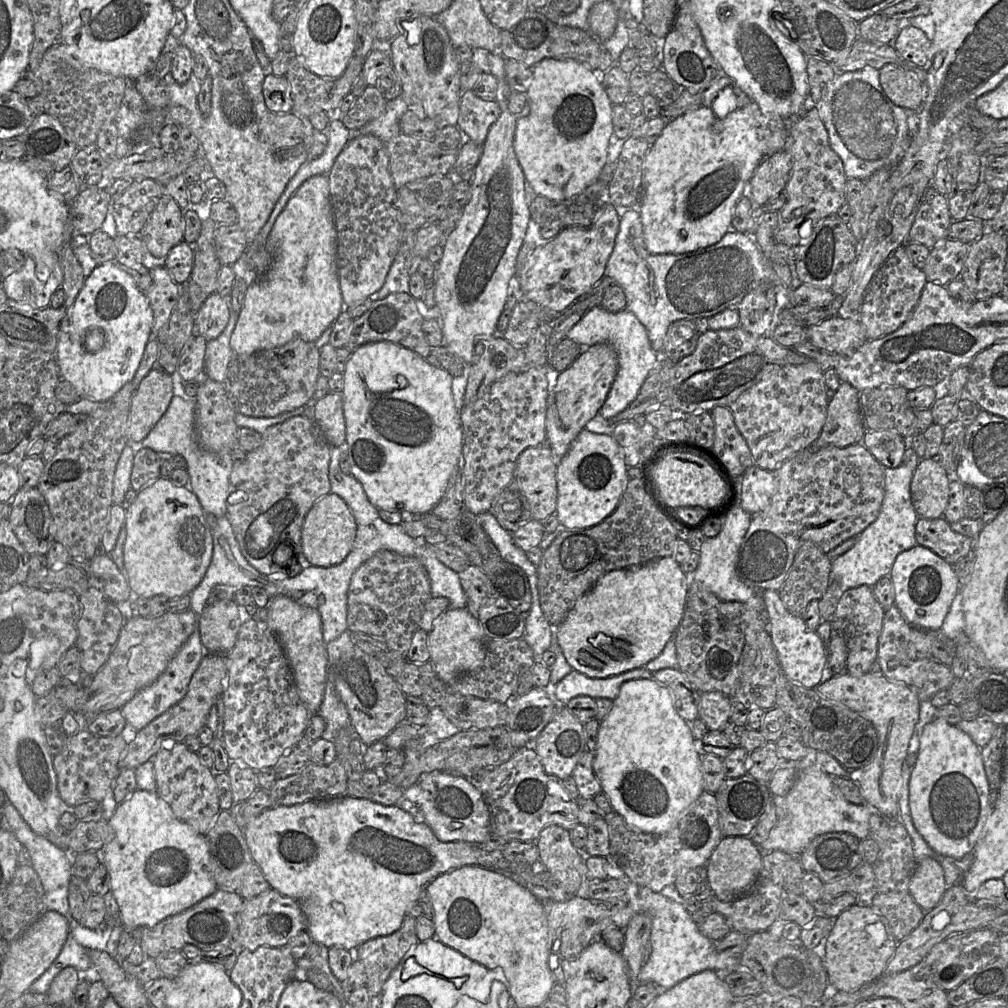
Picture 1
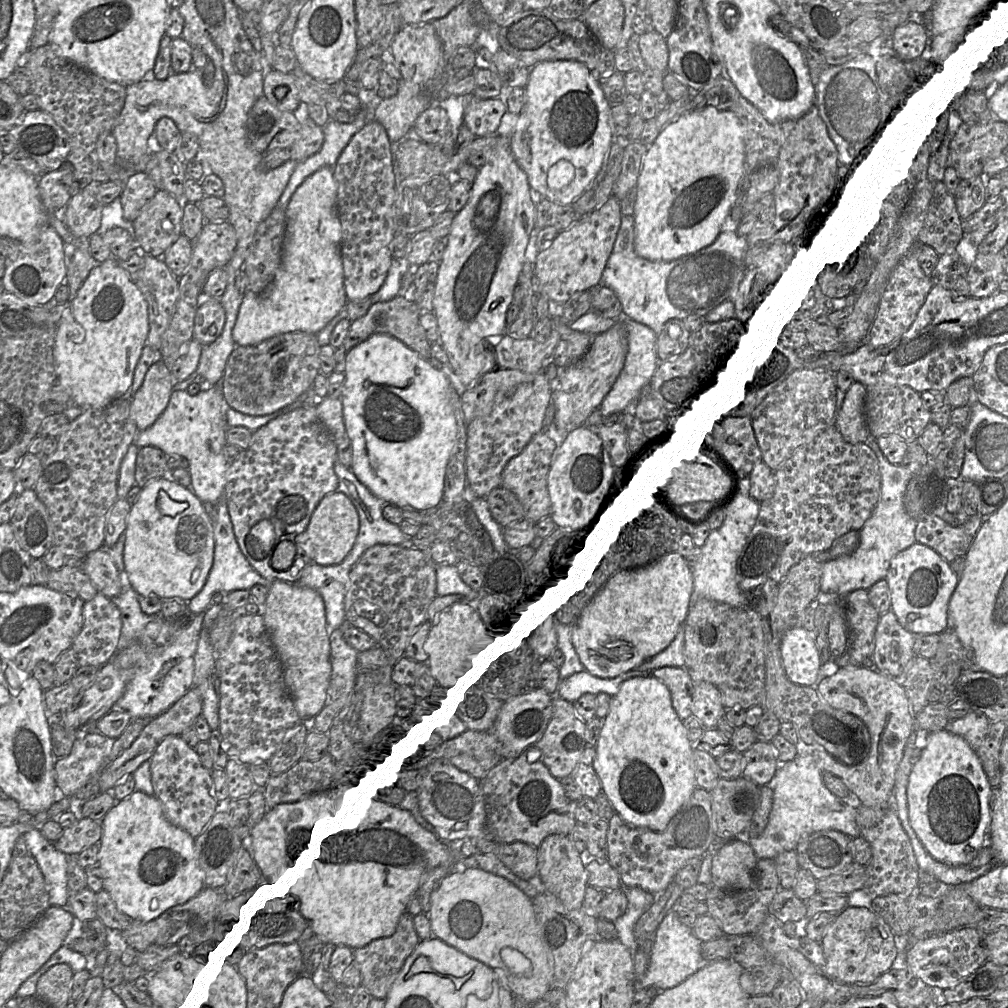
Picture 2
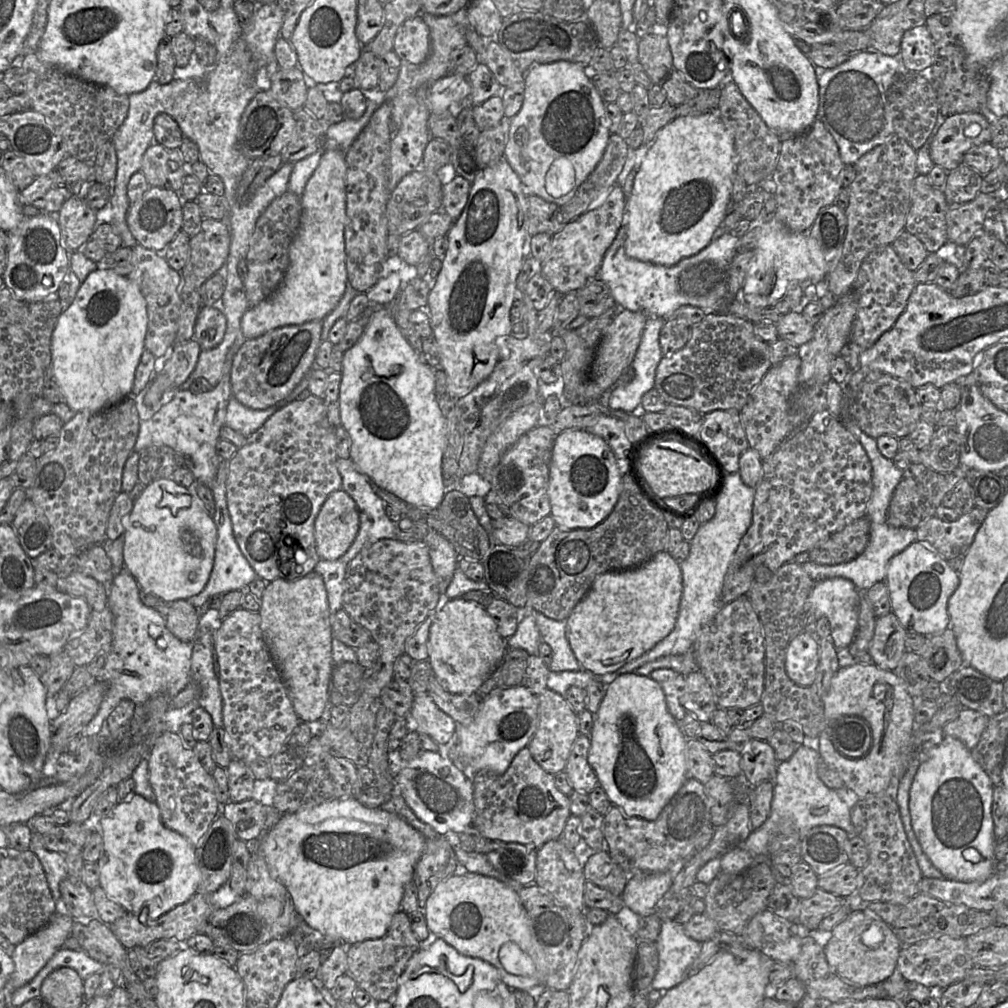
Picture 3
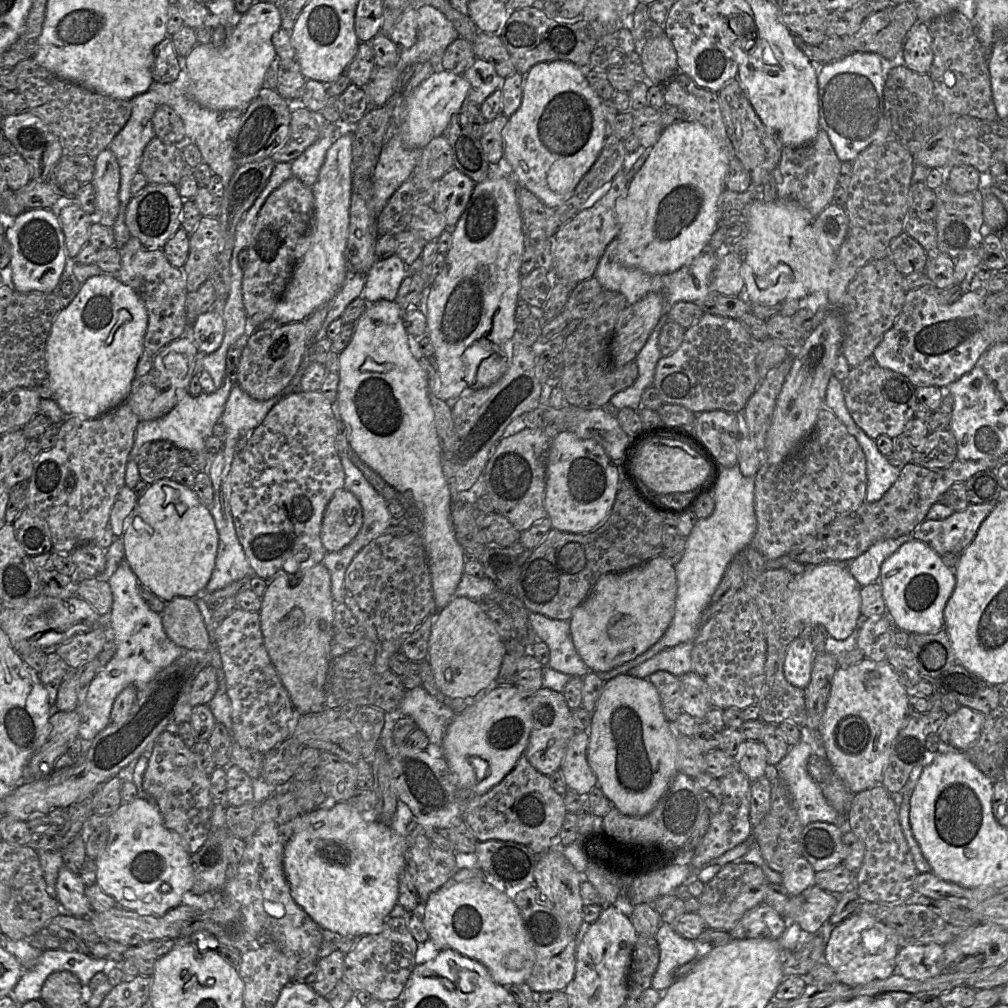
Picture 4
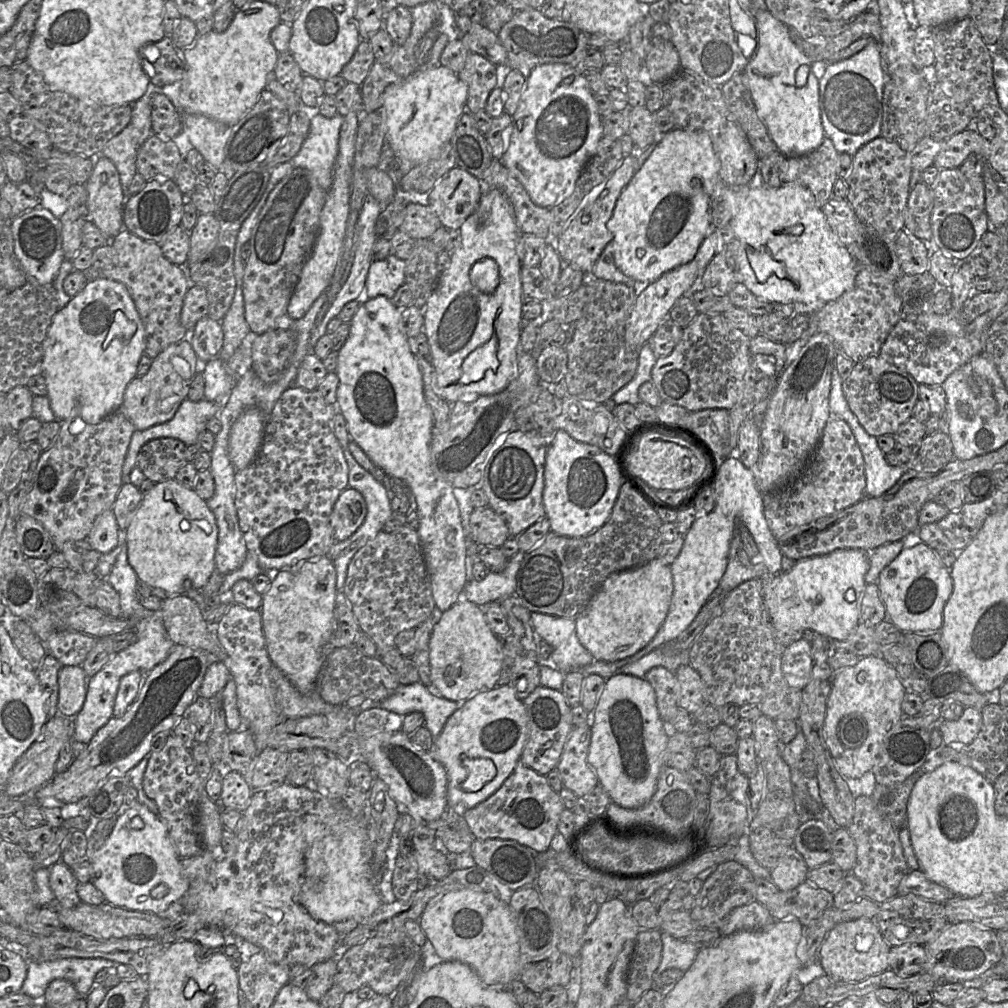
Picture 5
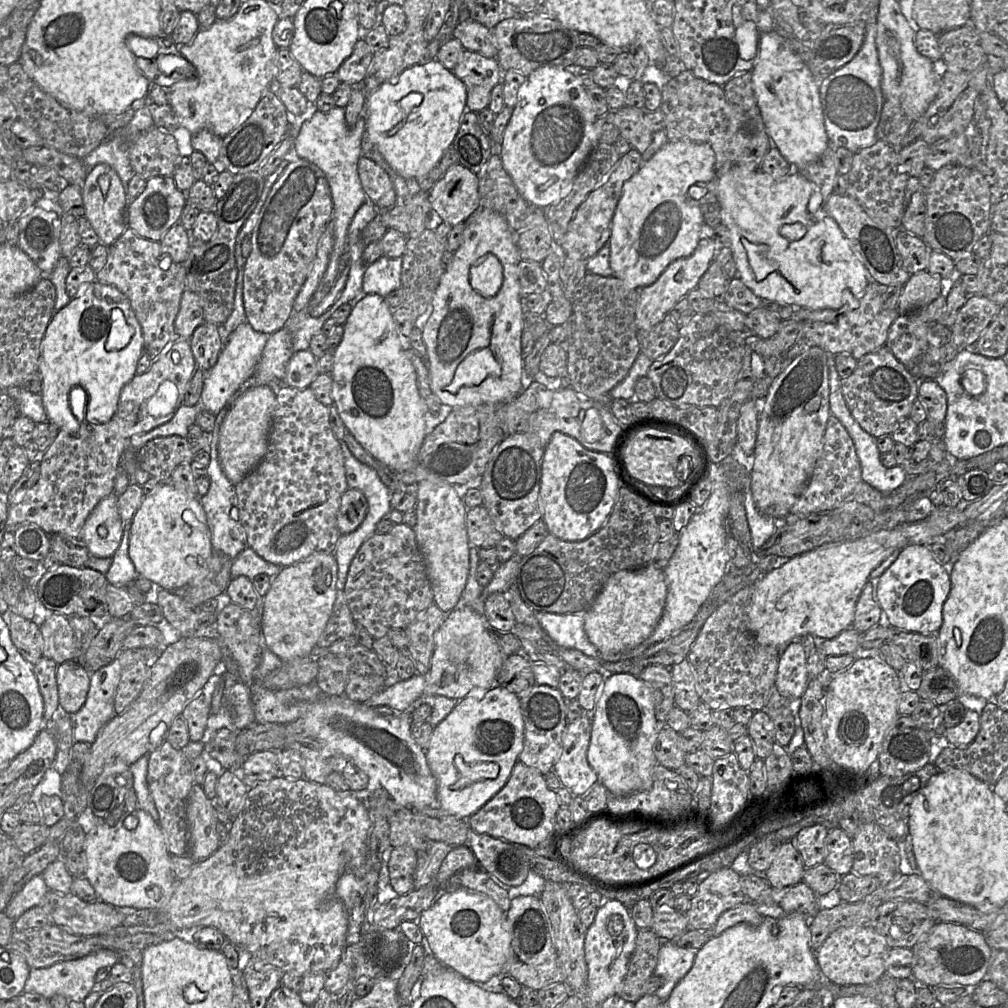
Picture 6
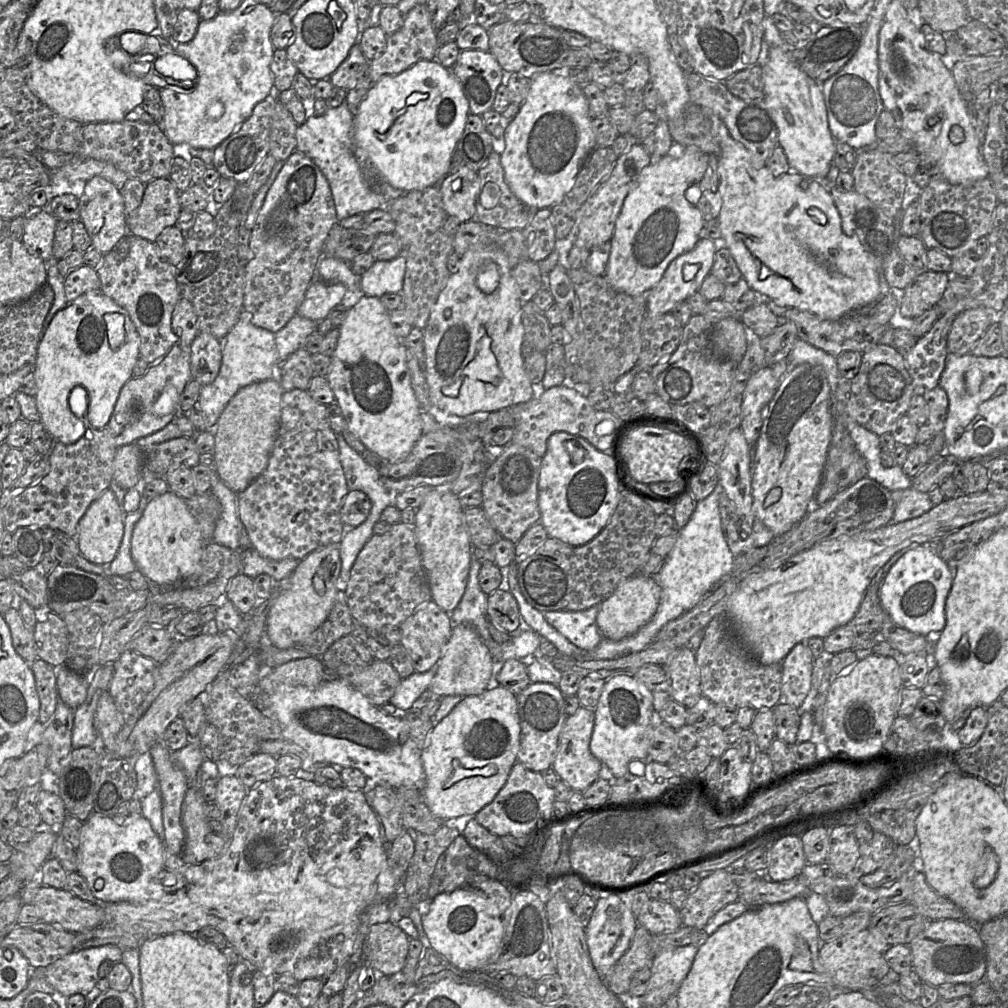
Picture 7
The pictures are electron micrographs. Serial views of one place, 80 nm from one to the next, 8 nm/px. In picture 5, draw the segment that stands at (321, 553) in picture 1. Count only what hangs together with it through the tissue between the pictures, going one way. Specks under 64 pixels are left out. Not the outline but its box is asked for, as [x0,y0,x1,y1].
[330,488,367,542]

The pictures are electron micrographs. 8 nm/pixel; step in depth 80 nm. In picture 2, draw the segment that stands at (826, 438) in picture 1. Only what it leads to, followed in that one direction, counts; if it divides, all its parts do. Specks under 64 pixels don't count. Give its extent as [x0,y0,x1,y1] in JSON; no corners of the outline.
[835,382,869,444]

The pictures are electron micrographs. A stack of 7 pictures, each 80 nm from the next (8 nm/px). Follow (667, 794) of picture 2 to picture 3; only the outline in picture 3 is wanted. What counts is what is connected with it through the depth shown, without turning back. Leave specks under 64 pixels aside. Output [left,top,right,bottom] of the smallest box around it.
[588,673,690,821]

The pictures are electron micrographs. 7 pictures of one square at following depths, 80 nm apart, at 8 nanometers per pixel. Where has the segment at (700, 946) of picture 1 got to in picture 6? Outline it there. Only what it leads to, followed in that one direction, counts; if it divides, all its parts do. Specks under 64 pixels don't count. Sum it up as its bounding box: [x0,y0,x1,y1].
[653,940,698,1001]

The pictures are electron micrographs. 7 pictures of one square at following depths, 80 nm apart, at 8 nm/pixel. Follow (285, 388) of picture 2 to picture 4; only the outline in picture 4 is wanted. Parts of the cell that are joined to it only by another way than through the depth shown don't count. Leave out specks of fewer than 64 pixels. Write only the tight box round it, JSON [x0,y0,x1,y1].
[236,299,334,400]

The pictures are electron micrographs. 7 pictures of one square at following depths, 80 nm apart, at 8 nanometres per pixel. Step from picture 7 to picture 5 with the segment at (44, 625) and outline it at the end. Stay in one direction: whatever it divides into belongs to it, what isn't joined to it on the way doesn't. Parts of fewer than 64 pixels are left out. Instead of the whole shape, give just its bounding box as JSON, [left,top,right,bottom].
[44,630,96,666]

